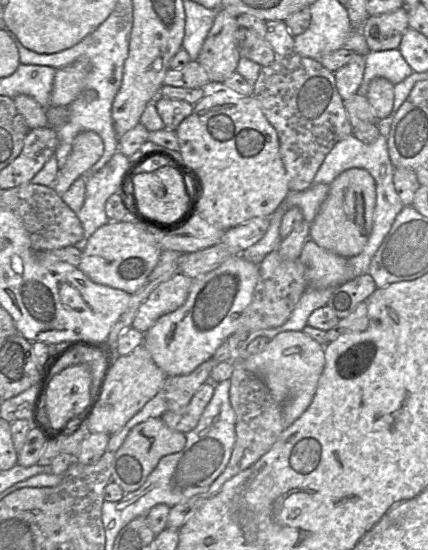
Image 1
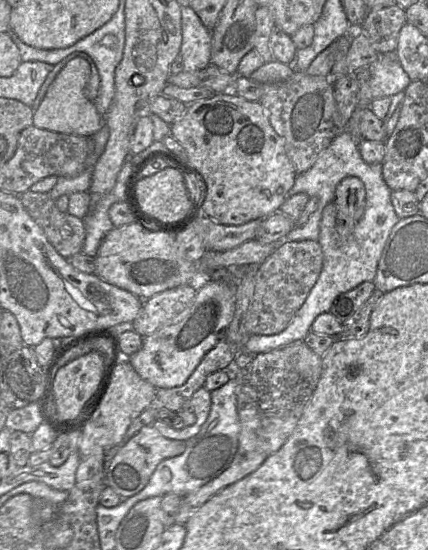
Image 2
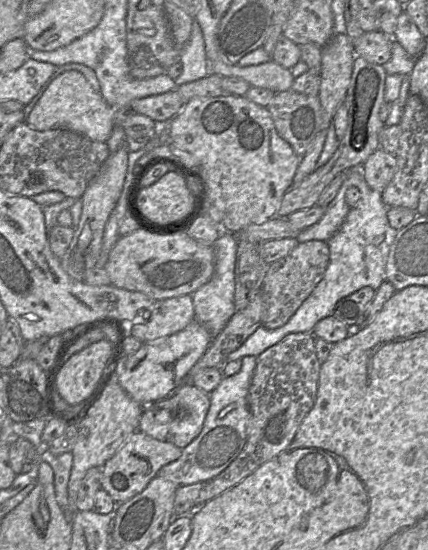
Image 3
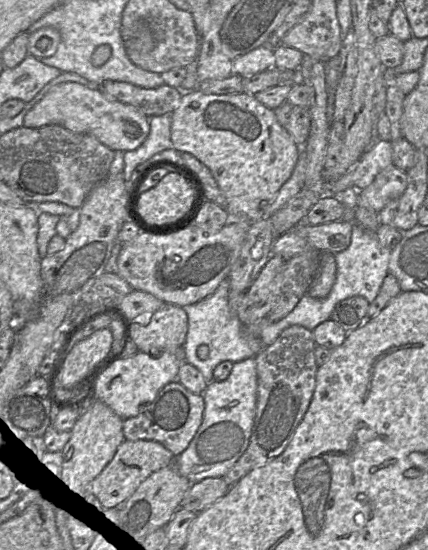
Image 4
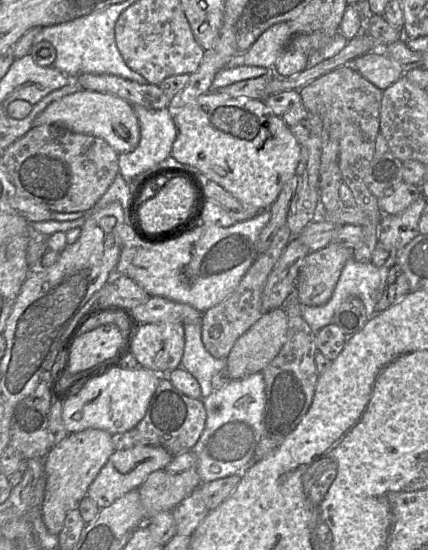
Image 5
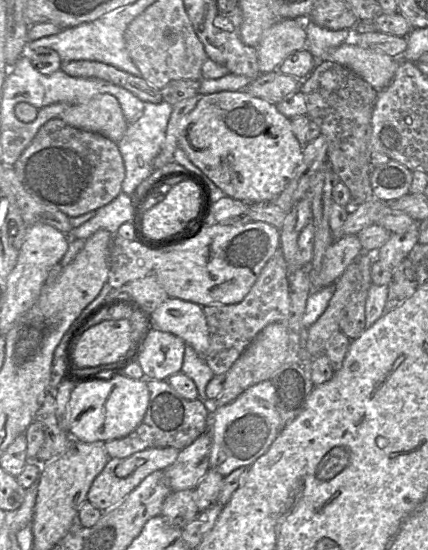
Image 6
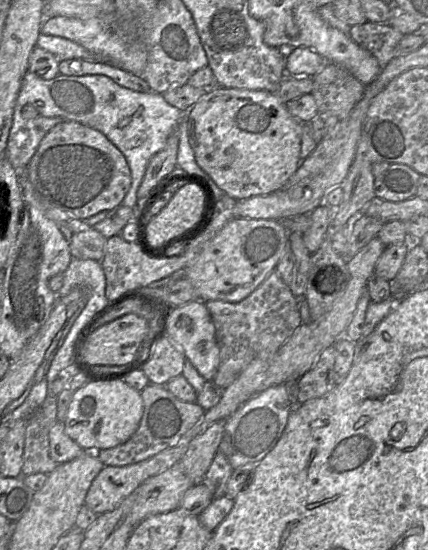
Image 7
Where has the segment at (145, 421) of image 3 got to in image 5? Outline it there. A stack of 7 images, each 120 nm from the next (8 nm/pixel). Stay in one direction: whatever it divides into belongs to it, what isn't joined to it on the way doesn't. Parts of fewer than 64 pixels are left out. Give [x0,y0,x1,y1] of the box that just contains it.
[112,375,206,456]

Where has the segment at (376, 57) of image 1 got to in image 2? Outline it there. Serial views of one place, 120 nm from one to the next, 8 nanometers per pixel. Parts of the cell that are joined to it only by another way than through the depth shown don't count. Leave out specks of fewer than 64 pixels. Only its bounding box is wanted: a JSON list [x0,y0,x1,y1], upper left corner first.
[368,55,411,100]

